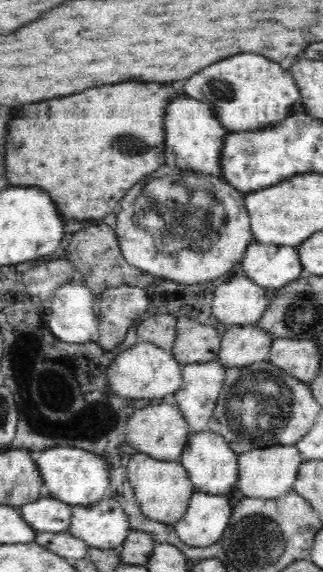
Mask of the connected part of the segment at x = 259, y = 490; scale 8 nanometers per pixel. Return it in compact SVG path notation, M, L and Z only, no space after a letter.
M296 445L252 449L238 454L236 486L243 495L250 498L280 498L282 495L292 491L297 479L297 471L299 471L299 467L304 461Z

